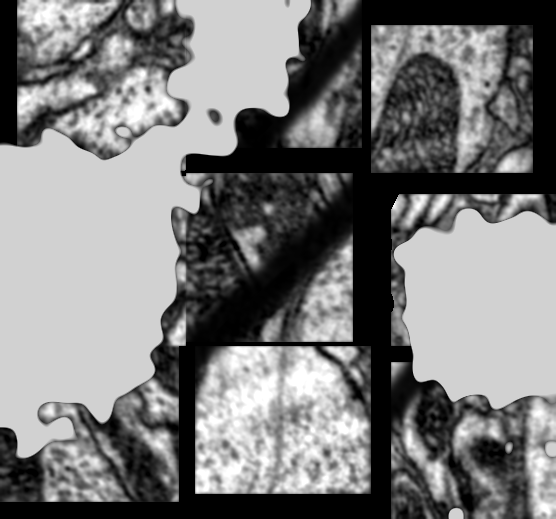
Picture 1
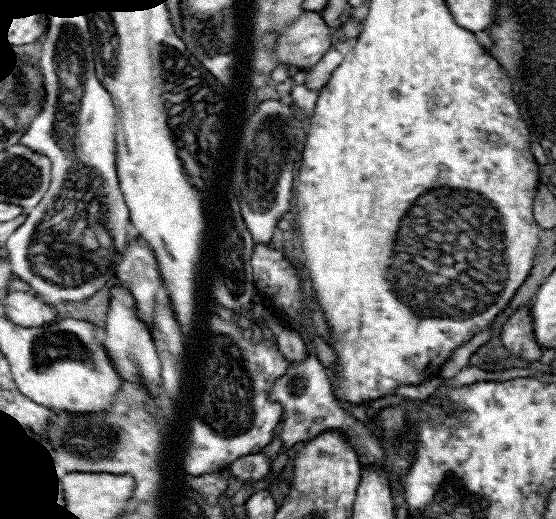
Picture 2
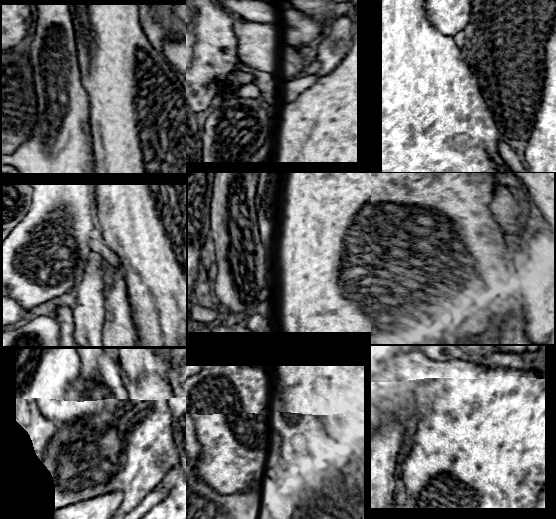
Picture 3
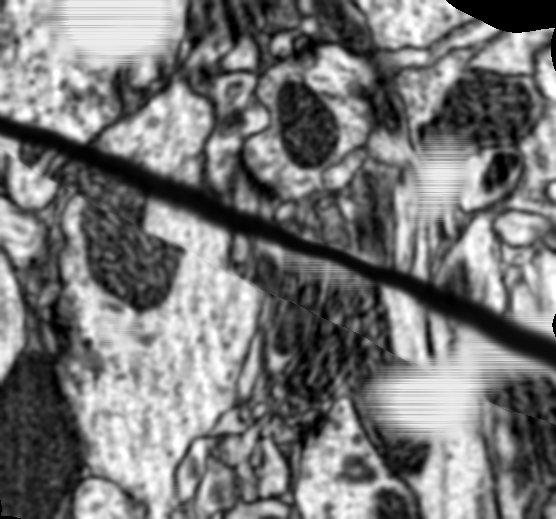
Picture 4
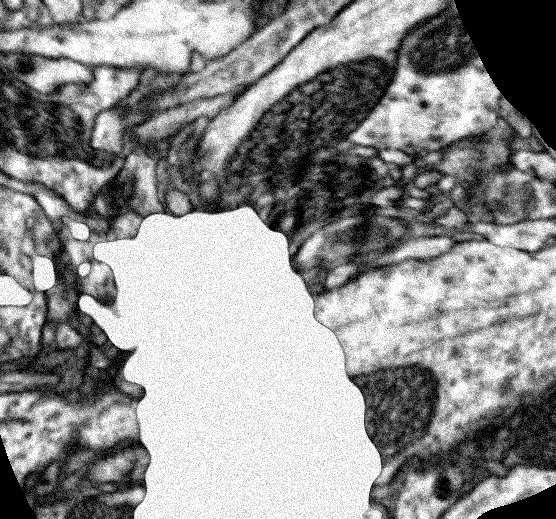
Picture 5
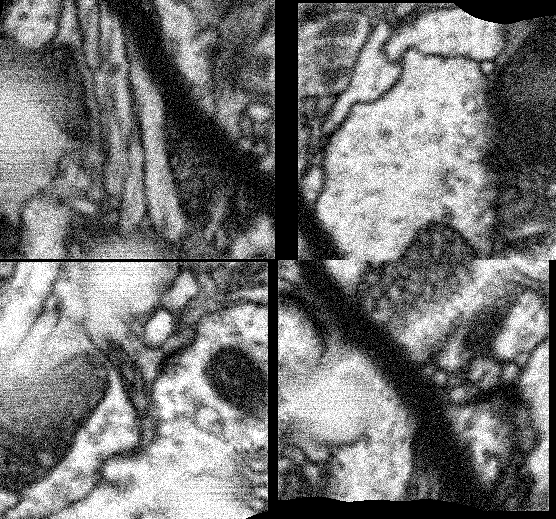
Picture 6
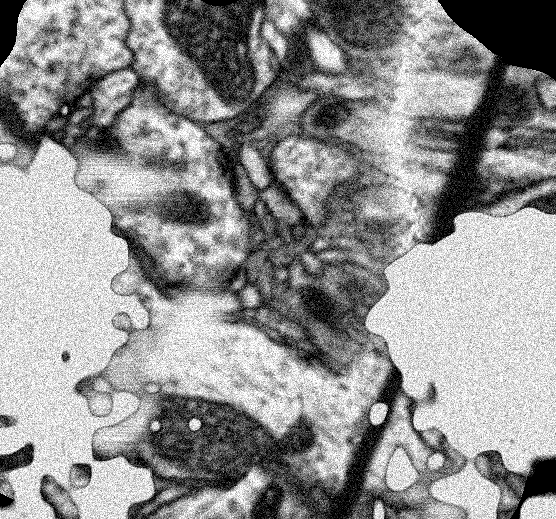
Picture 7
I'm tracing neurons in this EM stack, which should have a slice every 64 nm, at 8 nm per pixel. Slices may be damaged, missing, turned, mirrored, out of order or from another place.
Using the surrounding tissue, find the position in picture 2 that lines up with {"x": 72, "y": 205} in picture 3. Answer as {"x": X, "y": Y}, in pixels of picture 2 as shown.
{"x": 95, "y": 184}

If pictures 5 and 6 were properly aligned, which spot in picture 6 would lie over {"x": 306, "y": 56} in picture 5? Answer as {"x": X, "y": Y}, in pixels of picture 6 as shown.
{"x": 143, "y": 100}

